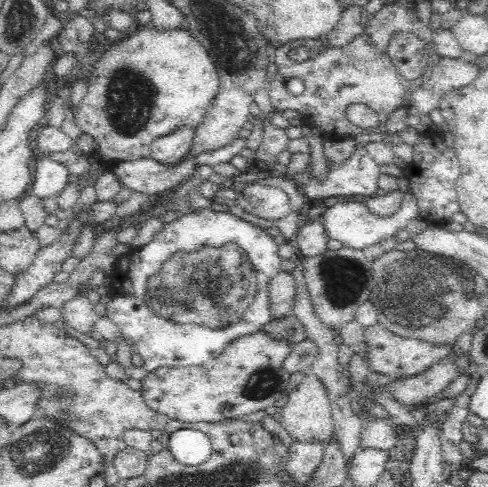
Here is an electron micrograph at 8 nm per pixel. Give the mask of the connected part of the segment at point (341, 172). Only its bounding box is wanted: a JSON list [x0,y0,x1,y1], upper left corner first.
[300,144,380,202]

